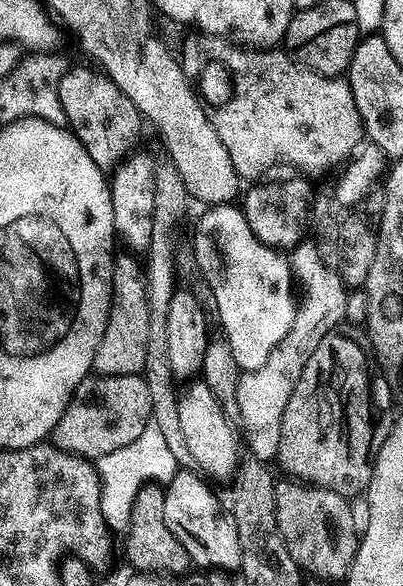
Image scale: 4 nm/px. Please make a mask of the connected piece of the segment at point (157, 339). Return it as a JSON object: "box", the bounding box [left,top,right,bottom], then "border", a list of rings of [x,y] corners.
{"box":[140,157,193,470],"border":[[[160,157],[154,163],[152,210],[152,242],[144,254],[144,277],[146,280],[146,297],[148,298],[148,354],[140,375],[148,382],[148,395],[152,398],[151,421],[160,428],[161,436],[168,442],[177,467],[182,470],[193,465],[192,454],[184,442],[180,431],[180,410],[178,409],[179,393],[174,393],[176,381],[168,366],[168,306],[172,302],[176,285],[174,285],[174,244],[170,235],[174,232],[174,223],[181,218],[188,205],[189,196],[179,171],[167,157]]]}

